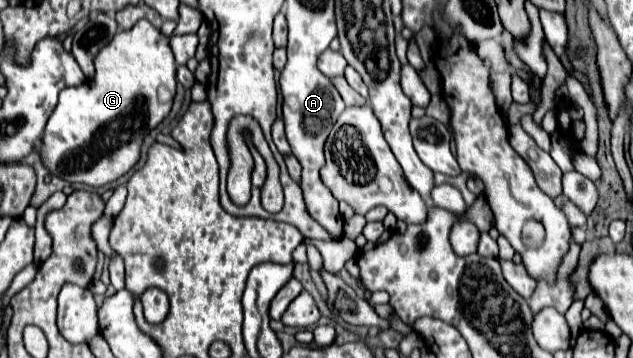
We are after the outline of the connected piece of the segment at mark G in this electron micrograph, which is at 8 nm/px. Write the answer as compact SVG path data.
M140 19L128 31L116 33L116 37L94 57L94 65L96 75L92 81L84 81L78 87L66 87L60 93L58 105L44 129L44 145L40 147L40 155L52 175L58 175L68 183L104 187L126 175L138 163L144 135L158 127L170 113L178 81L170 39L146 19Z

